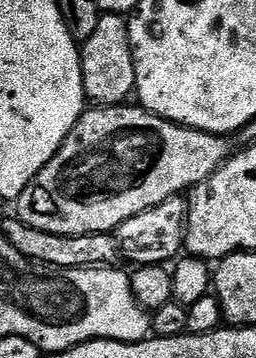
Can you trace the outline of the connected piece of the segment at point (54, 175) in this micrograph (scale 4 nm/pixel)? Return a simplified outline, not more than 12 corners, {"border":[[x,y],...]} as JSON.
{"border":[[84,111],[18,218],[111,234],[196,188],[231,136]]}

